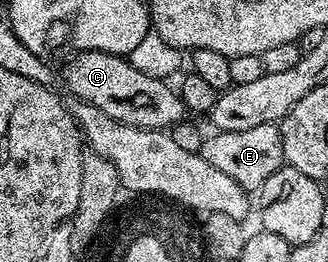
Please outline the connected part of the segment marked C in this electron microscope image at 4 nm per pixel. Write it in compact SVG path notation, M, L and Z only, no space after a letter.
M78 51L65 67L65 83L74 100L95 105L116 123L143 127L147 131L172 128L186 118L180 94L168 87L164 78L140 72L128 58L102 51Z

